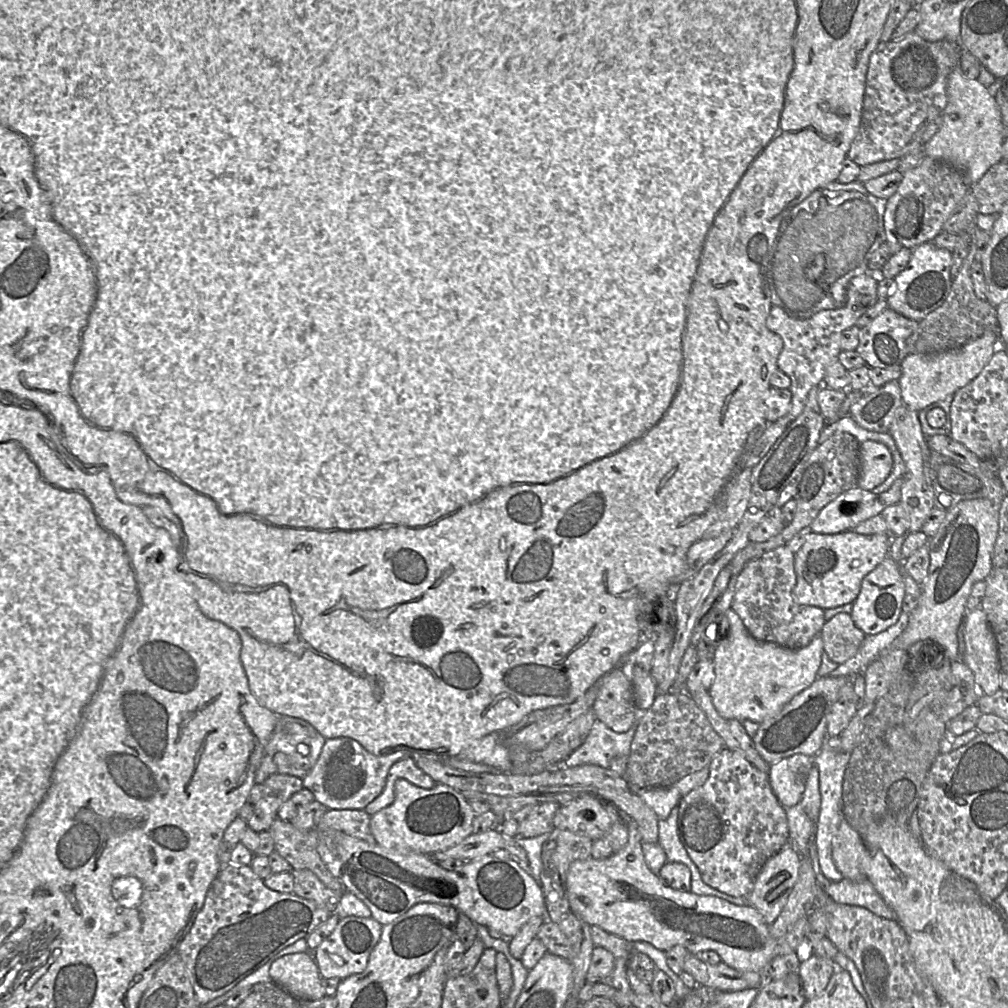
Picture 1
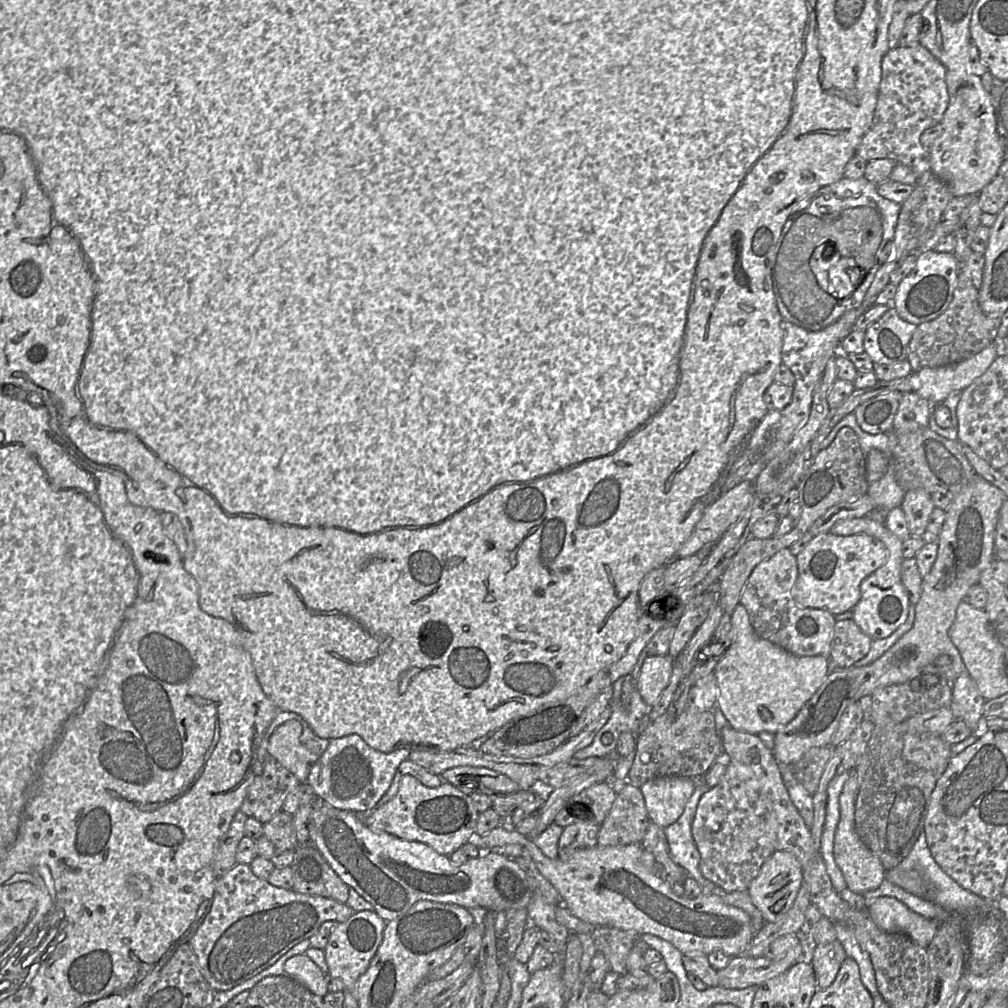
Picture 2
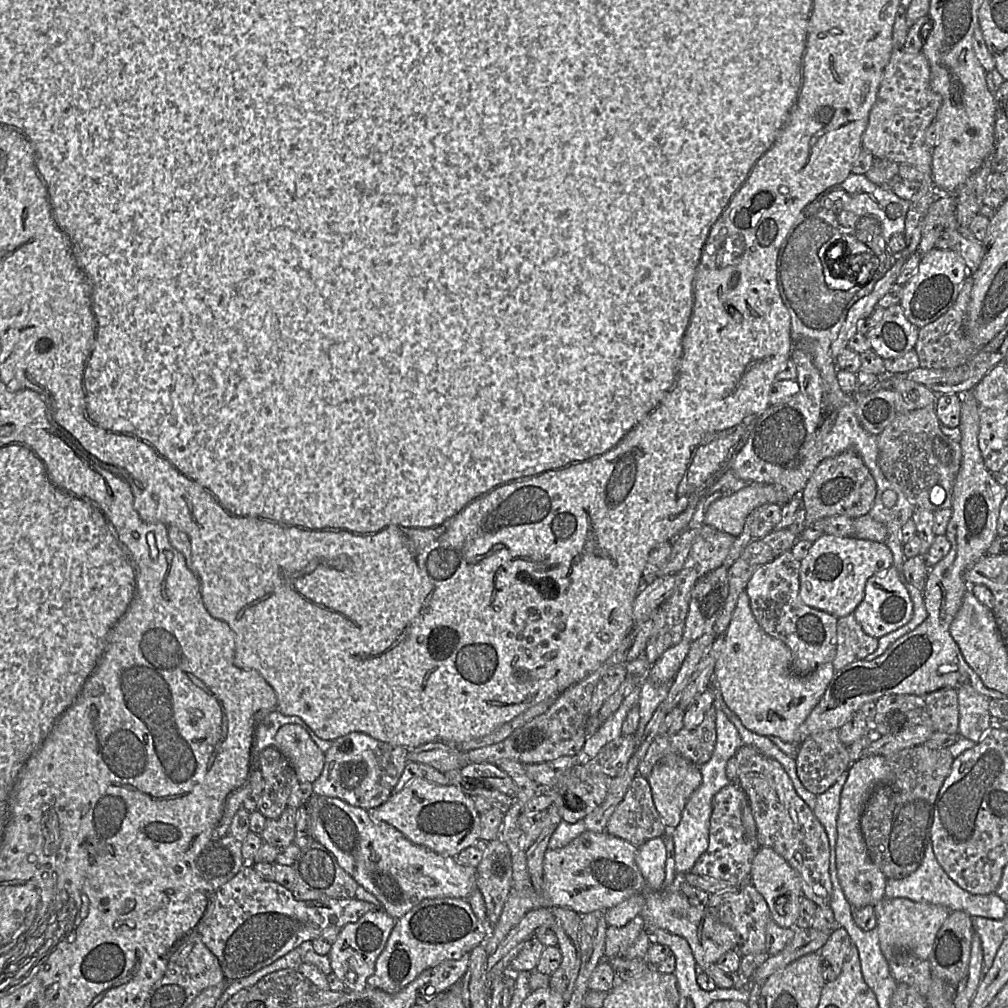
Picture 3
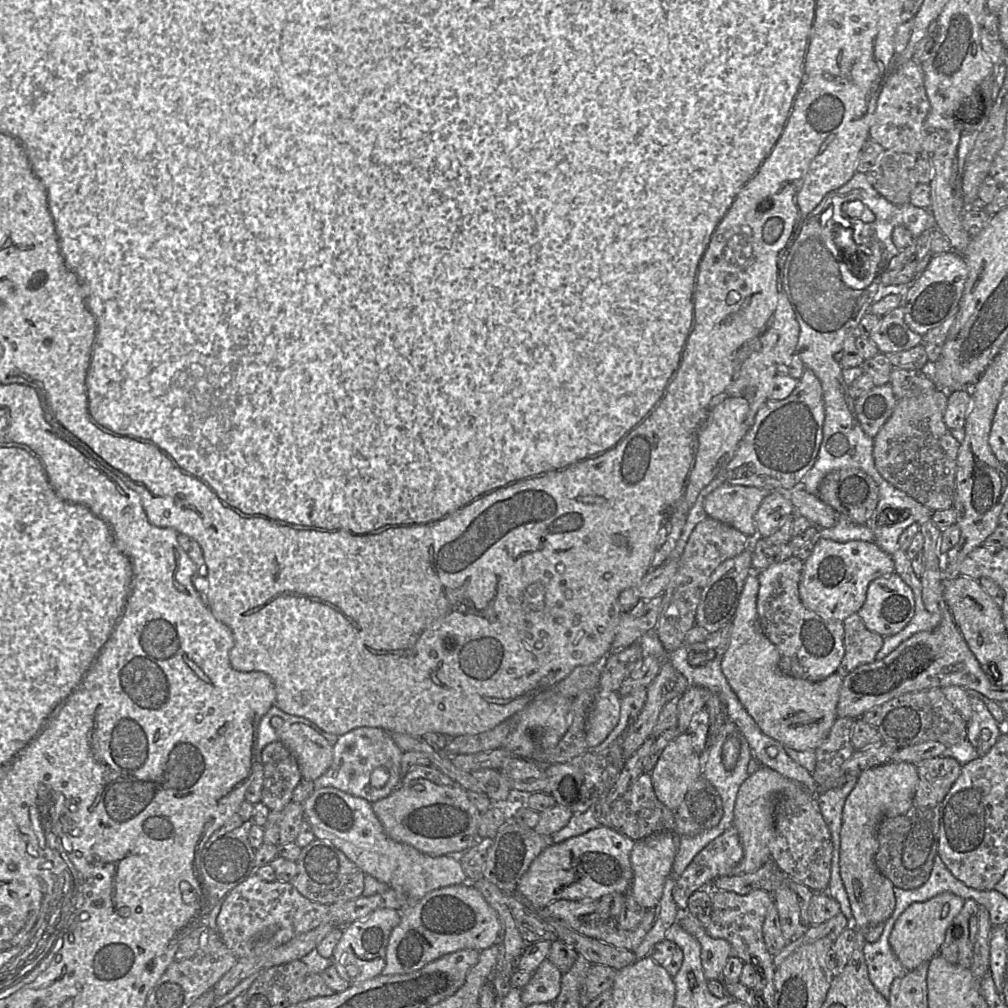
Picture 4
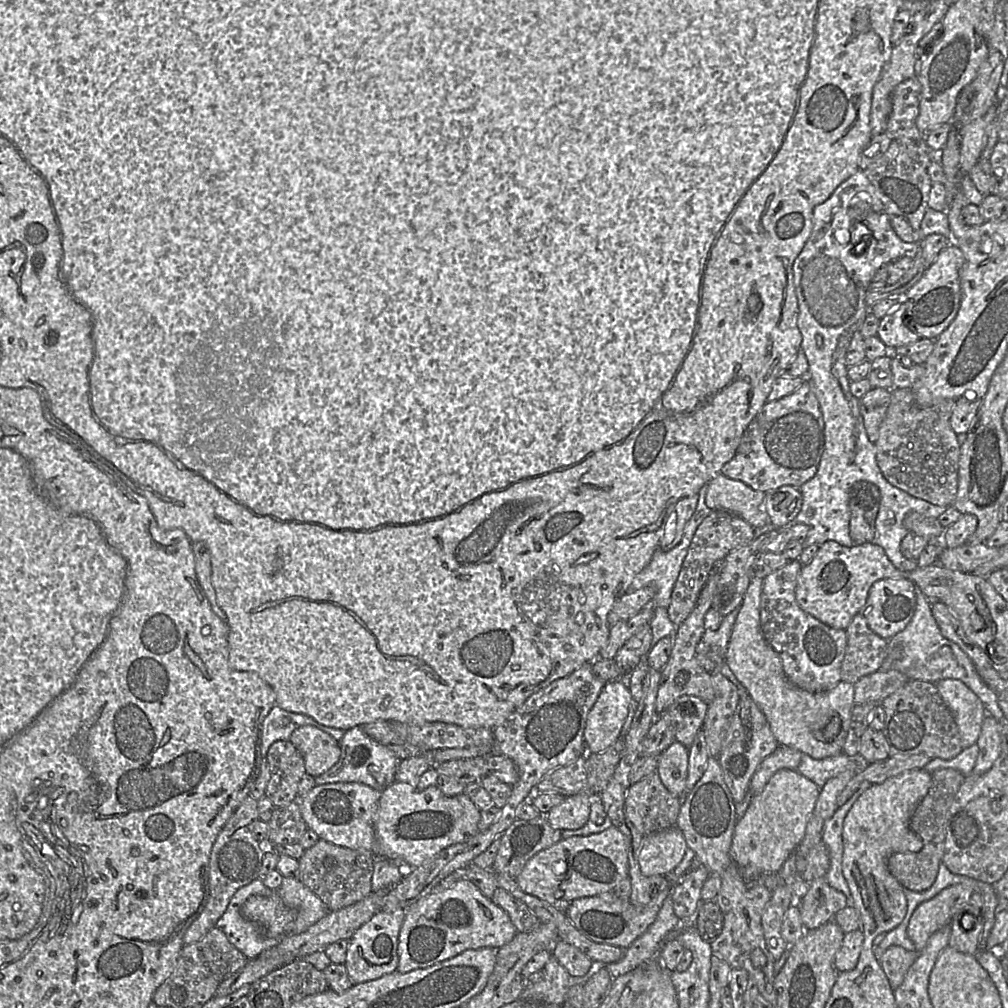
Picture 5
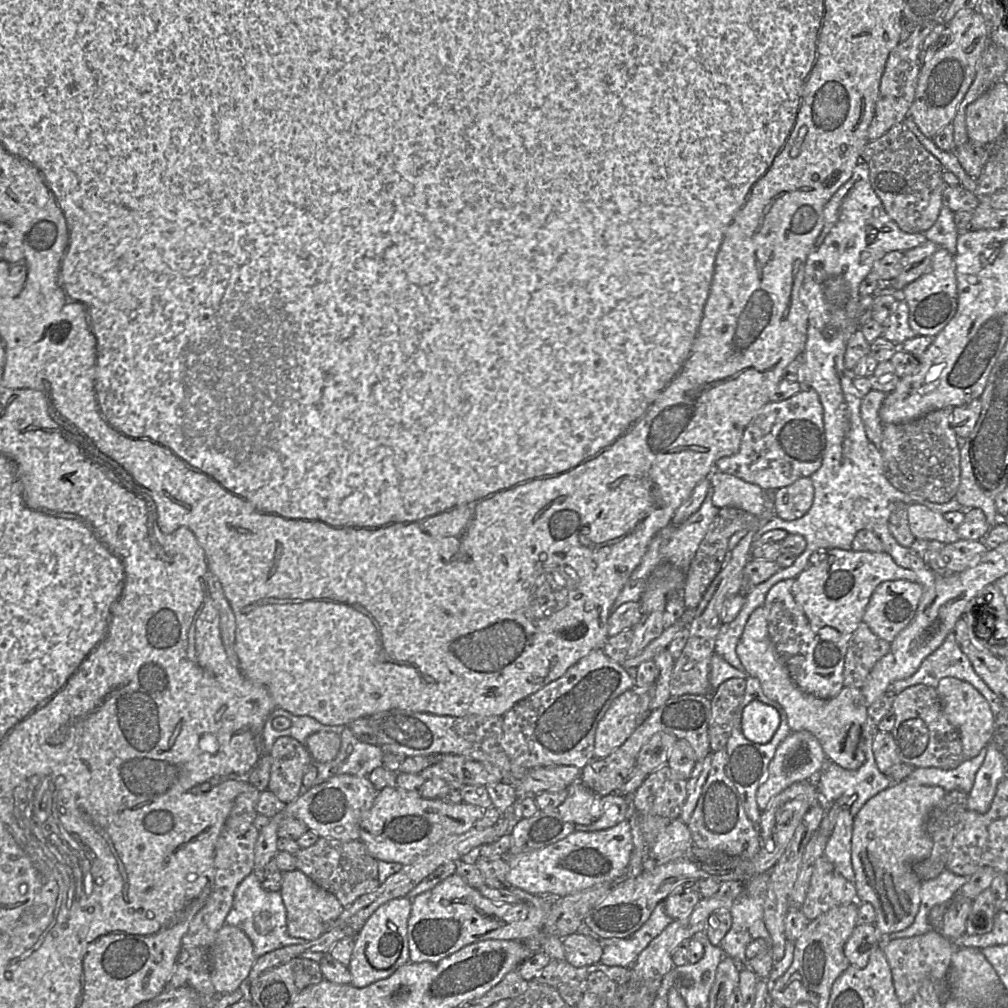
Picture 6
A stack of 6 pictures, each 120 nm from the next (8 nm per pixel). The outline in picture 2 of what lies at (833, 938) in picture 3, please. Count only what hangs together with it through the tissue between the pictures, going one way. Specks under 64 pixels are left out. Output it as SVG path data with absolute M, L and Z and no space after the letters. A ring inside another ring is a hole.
M837 939L828 944L811 946L807 958L814 969L817 990L824 990L833 983L846 957Z

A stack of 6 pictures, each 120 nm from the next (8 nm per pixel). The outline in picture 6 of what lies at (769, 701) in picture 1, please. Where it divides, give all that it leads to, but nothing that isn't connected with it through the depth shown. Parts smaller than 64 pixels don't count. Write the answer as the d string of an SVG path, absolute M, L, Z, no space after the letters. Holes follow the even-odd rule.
M764 606L758 607L750 615L736 647L736 653L745 671L760 681L765 696L784 709L791 732L812 733L819 740L827 760L842 768L857 770L863 765L866 760L862 741L867 707L864 706L861 689L844 686L840 693L831 699L820 699L800 689L770 640L767 610Z

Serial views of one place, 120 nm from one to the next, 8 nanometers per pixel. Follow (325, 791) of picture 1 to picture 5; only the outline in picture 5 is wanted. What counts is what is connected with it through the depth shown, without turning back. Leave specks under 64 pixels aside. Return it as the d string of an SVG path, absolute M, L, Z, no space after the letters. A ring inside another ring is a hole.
M355 726L345 731L343 737L338 742L341 749L339 761L328 771L315 777L316 785L336 782L357 782L370 786L377 791L382 791L396 781L395 774L401 760L393 751L370 738L363 731L362 726Z

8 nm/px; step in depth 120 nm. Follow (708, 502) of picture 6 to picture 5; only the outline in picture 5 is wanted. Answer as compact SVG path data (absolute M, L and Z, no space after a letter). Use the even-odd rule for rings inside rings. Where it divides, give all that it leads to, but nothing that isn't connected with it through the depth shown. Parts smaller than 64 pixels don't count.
M707 484L699 490L696 509L684 528L680 542L670 551L657 549L650 563L635 576L627 592L650 587L654 590L652 598L654 607L669 606L675 582L693 536L701 522L712 512L705 503L707 490Z

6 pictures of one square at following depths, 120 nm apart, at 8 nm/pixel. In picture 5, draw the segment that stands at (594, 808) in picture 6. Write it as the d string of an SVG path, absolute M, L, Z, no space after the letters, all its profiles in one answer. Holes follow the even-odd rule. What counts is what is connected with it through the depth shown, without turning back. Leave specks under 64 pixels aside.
M589 792L566 797L546 814L549 824L561 831L583 827L589 819L591 797Z

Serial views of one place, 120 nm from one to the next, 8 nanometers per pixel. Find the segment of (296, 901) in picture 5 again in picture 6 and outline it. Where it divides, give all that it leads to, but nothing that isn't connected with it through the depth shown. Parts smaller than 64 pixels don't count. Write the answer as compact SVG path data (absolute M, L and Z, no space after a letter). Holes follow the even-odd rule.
M298 869L282 872L280 893L287 912L287 928L290 936L312 941L333 928L333 922L339 918L344 906L332 893L314 883Z

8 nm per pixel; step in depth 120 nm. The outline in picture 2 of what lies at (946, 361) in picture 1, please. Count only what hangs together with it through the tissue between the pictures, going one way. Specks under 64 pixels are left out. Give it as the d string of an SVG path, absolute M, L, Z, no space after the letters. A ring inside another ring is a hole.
M993 342L960 362L913 372L909 378L911 391L932 405L943 403L952 392L963 391L980 377L997 356L997 346Z

